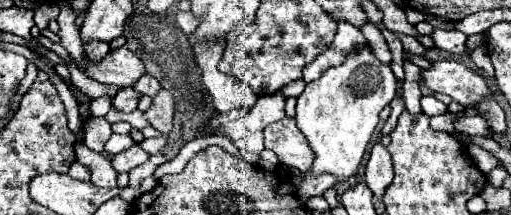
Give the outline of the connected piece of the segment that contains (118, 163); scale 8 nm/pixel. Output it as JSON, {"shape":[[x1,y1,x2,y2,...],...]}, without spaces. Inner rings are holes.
{"shape":[[133,144,129,150,123,150,123,152,115,154,113,160,111,160,111,166,113,166,117,172,129,172,131,168,143,164,147,158,149,158,149,154,143,152,143,150,139,148,139,144]]}

